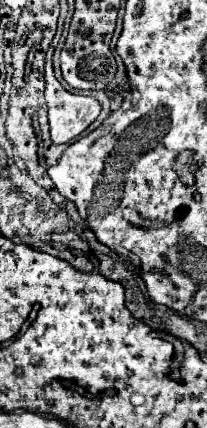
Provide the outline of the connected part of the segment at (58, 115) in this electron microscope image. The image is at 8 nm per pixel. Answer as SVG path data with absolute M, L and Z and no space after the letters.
M52 52L46 54L46 100L48 120L54 144L76 140L100 114L100 104L92 96L76 96L66 92L52 70Z

